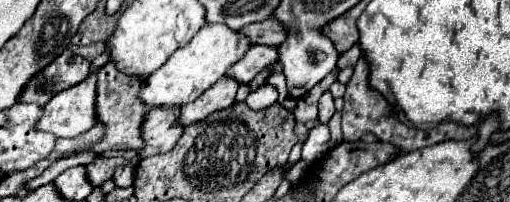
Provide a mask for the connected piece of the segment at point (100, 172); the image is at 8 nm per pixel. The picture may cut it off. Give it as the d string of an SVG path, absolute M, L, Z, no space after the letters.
M99 155L93 163L87 165L87 175L89 175L89 181L91 185L103 185L107 179L113 177L115 169L117 167L125 167L125 165L137 165L139 163L139 155L135 155L131 161L123 159L123 157L103 157Z

